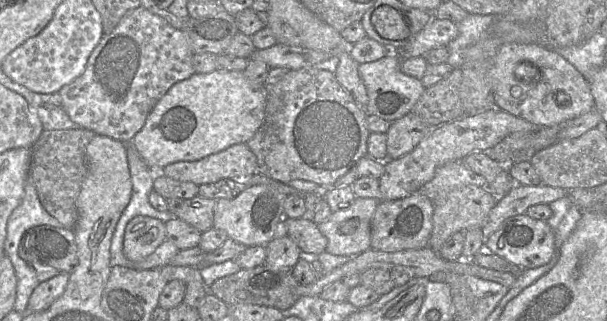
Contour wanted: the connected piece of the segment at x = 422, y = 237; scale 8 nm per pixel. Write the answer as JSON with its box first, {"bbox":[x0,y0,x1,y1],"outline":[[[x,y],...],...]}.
{"bbox":[371,191,433,252],"outline":[[[418,191],[402,199],[380,201],[371,220],[371,248],[396,252],[428,246],[433,228],[433,212],[432,201]]]}

